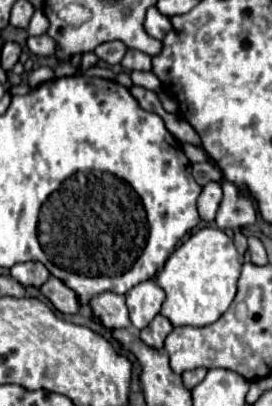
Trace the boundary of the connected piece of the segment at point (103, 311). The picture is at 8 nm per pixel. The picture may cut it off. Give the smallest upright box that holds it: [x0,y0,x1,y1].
[90,292,130,328]

